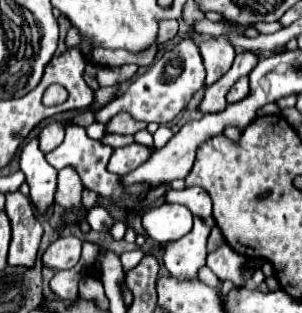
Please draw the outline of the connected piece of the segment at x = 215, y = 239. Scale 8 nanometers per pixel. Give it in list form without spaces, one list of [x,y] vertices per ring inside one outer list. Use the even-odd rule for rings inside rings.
[[[215,225],[211,230],[211,235],[207,239],[207,252],[212,253],[212,251],[216,251],[223,243],[225,243],[225,239],[220,229]]]

